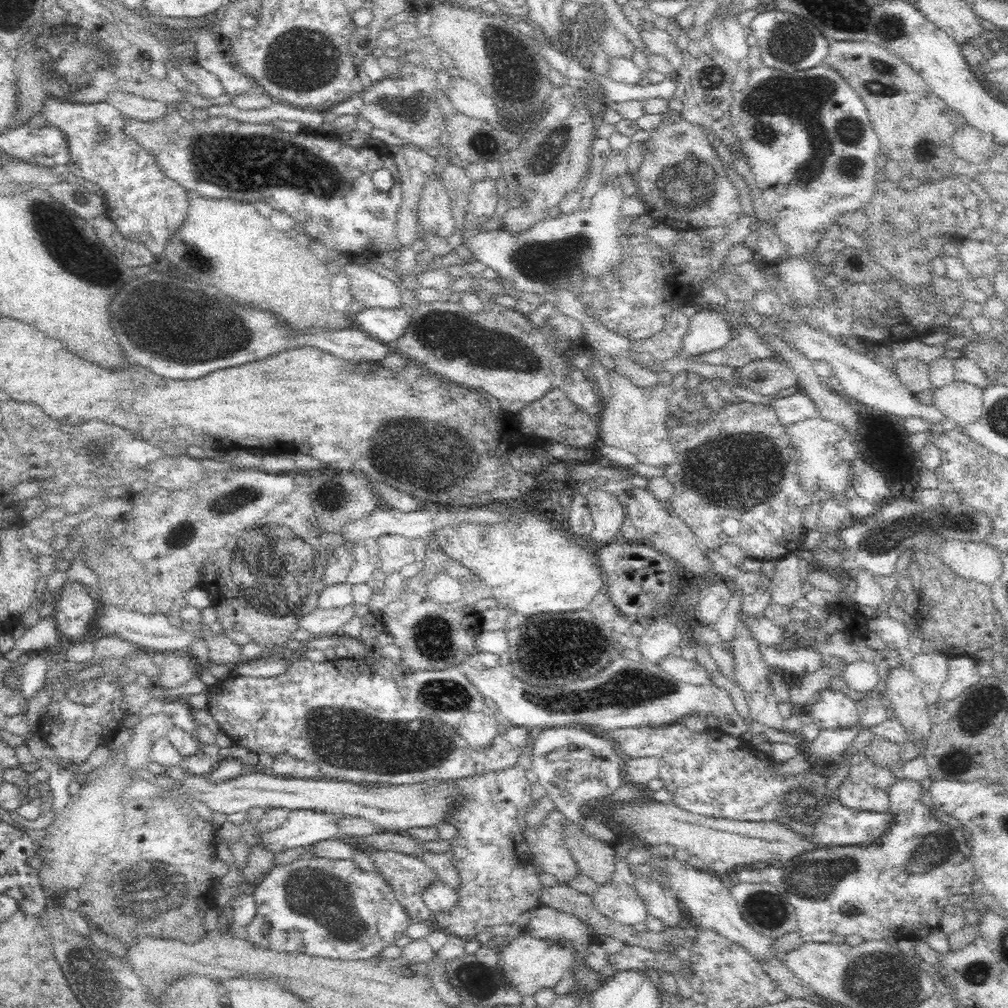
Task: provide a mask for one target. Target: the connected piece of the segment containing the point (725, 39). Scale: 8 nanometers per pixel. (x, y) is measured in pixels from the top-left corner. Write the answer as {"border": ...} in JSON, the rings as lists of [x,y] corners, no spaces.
{"border":[[[712,18],[710,22],[710,36],[716,44],[716,49],[728,58],[736,58],[736,54],[740,54],[740,58],[744,56],[742,46],[746,46],[746,30],[732,18]]]}

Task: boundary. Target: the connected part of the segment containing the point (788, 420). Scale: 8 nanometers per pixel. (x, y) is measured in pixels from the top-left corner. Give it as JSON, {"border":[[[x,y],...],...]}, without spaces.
{"border":[[[803,391],[787,398],[776,396],[772,398],[770,406],[776,409],[776,414],[785,427],[796,422],[820,417],[814,402]]]}

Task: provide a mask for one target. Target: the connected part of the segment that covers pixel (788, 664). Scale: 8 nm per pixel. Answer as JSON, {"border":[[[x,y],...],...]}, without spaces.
{"border":[[[760,645],[760,653],[769,667],[776,666],[799,677],[816,672],[822,663],[818,652],[804,647],[782,652],[768,645]]]}

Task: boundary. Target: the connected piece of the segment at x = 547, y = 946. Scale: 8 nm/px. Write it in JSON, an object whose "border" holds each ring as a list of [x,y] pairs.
{"border":[[[523,933],[500,947],[498,965],[506,977],[506,985],[518,991],[520,995],[534,996],[541,988],[555,987],[574,967],[576,952],[571,941],[552,941],[538,939]]]}

